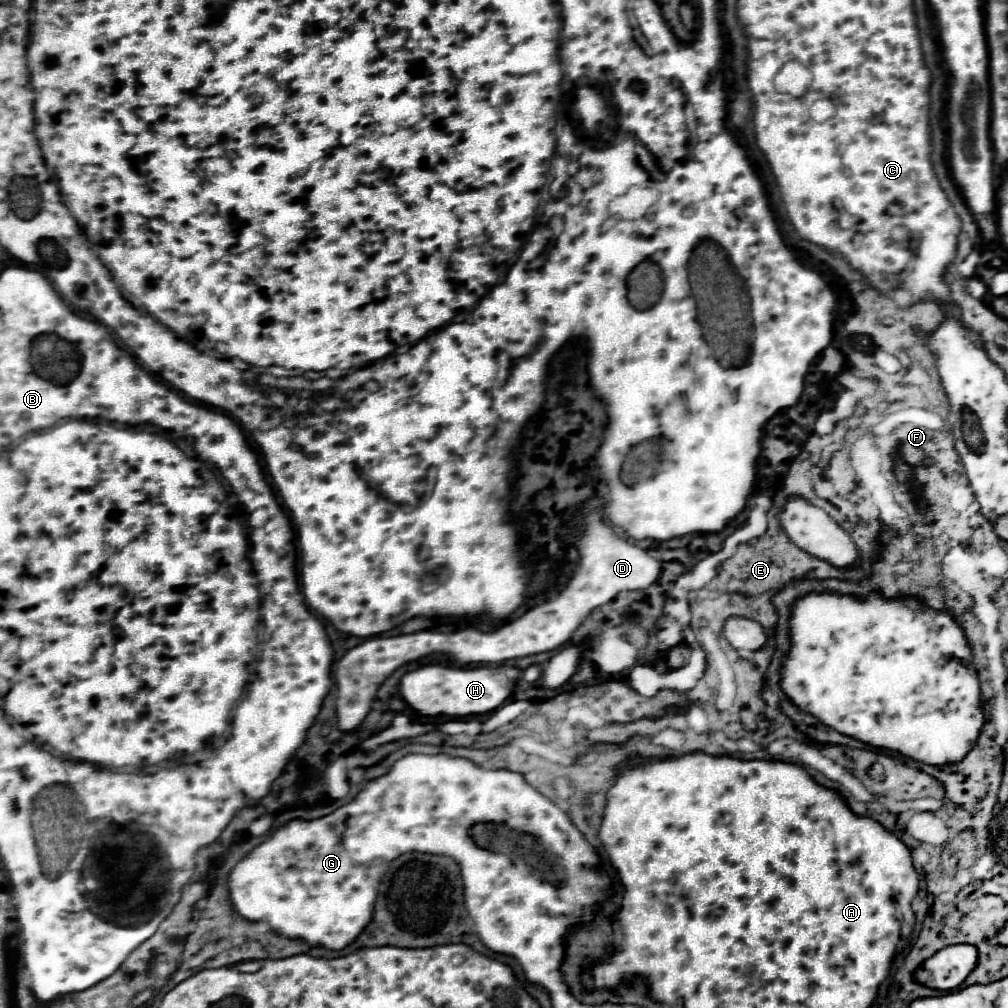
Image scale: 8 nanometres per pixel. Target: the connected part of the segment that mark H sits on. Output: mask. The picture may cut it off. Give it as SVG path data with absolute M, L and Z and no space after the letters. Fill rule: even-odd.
M426 665L416 671L410 671L402 677L402 697L404 701L422 715L448 715L448 717L466 717L466 715L486 715L498 709L514 689L518 679L518 669L514 667L450 667L450 665Z

